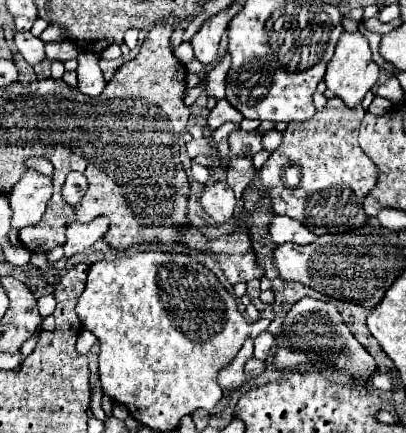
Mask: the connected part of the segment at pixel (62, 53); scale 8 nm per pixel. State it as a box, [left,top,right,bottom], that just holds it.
[45,41,79,61]

